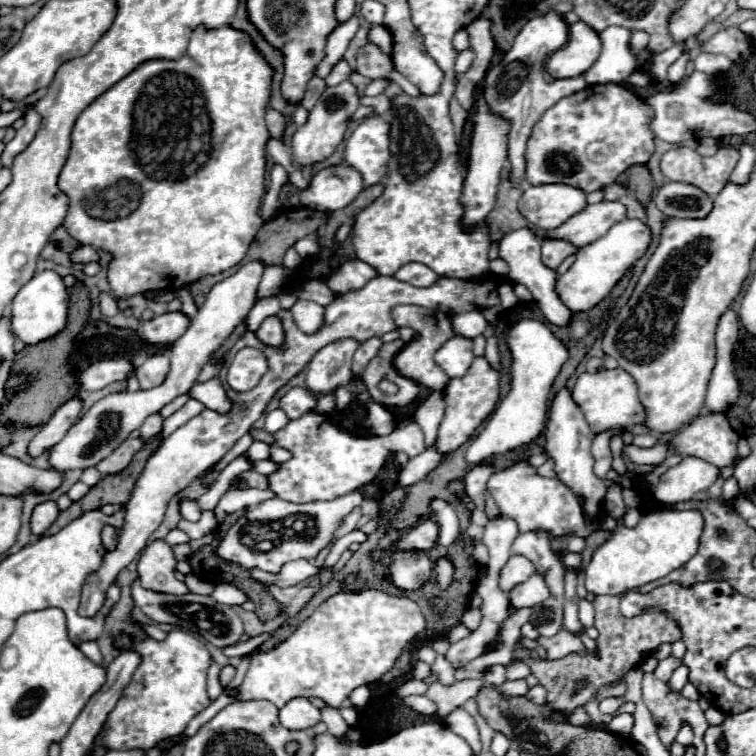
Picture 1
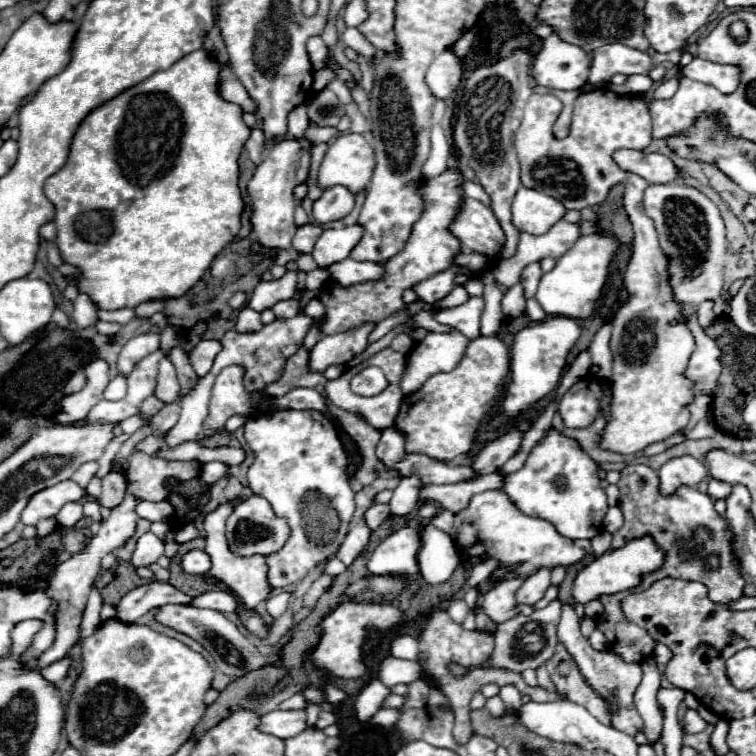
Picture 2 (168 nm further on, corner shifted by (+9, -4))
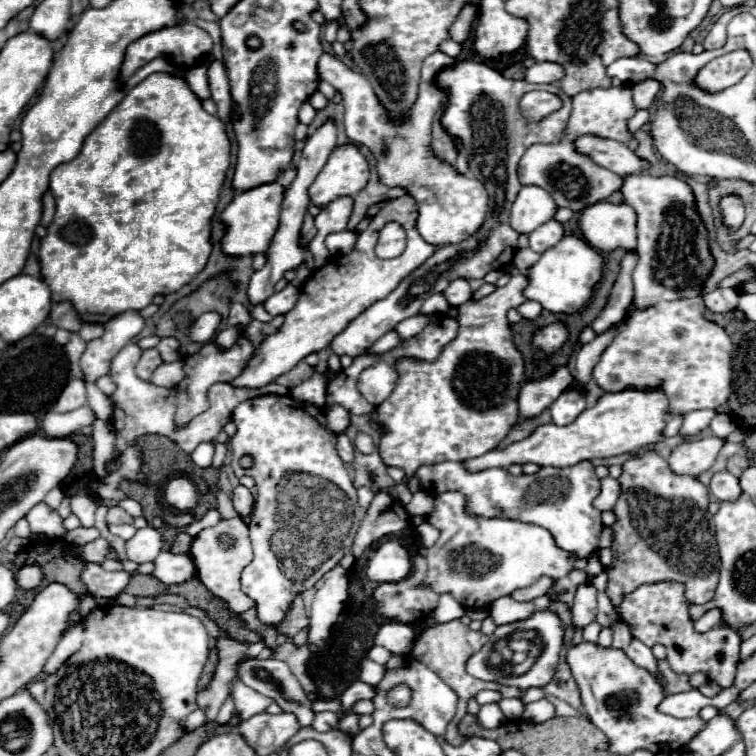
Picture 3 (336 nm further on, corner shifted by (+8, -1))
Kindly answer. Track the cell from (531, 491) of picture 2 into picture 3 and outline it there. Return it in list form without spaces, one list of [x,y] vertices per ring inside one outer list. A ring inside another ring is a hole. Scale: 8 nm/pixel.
[[[439,462],[431,466],[421,466],[417,470],[421,488],[429,494],[441,494],[449,490],[465,492],[469,500],[467,508],[479,516],[493,518],[513,518],[521,522],[531,522],[547,528],[557,546],[577,554],[577,558],[587,556],[597,548],[599,534],[603,530],[601,510],[593,508],[593,500],[599,496],[601,482],[595,474],[591,462],[579,462],[571,468],[551,468],[543,466],[535,474],[513,476],[505,468],[487,468],[481,472],[469,472],[463,462]]]

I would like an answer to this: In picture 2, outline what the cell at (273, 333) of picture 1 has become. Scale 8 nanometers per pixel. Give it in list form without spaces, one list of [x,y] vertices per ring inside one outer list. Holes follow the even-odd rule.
[[[242,307],[242,309],[240,309],[240,315],[238,315],[238,319],[236,319],[234,329],[236,329],[236,331],[242,331],[242,333],[260,331],[260,329],[262,329],[260,313],[256,313],[256,311],[250,309],[250,307]]]

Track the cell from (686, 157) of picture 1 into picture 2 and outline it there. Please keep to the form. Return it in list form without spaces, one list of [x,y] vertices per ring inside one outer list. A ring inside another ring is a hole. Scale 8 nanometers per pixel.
[[[620,149],[616,151],[616,155],[612,155],[612,159],[618,167],[622,167],[624,171],[632,171],[634,175],[640,175],[648,183],[668,183],[678,179],[678,169],[666,155],[660,153]]]

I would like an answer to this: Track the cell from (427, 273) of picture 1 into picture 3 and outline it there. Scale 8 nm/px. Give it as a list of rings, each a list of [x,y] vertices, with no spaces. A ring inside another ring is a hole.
[[[465,278],[451,280],[449,286],[443,290],[443,296],[447,298],[447,302],[451,306],[461,306],[471,298],[471,286],[469,286],[469,282]]]

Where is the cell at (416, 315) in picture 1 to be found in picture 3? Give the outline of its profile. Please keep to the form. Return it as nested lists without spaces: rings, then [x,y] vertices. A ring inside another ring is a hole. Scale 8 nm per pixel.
[[[403,194],[401,198],[389,202],[385,208],[381,208],[381,212],[379,212],[379,214],[371,220],[371,224],[367,226],[367,230],[361,232],[361,236],[359,236],[359,240],[357,240],[357,244],[355,244],[355,248],[353,248],[353,252],[349,252],[349,254],[345,254],[345,256],[331,258],[323,268],[319,268],[319,270],[313,272],[311,280],[301,288],[301,296],[299,296],[299,300],[297,300],[297,306],[295,306],[291,312],[285,314],[285,322],[283,322],[283,326],[279,328],[279,332],[273,334],[273,336],[269,336],[269,338],[263,342],[263,346],[259,348],[259,352],[257,352],[257,354],[249,360],[249,364],[245,366],[245,372],[243,372],[237,380],[231,380],[231,384],[233,384],[233,386],[245,386],[245,388],[259,388],[259,386],[265,386],[265,384],[273,382],[277,376],[289,372],[289,370],[291,370],[299,360],[303,360],[307,354],[319,352],[319,350],[327,348],[329,342],[333,340],[333,336],[337,336],[339,332],[343,332],[351,320],[355,320],[355,318],[357,318],[363,310],[367,310],[373,302],[377,302],[377,300],[385,298],[389,292],[393,292],[393,290],[399,286],[399,282],[401,282],[403,278],[407,278],[407,276],[409,276],[413,270],[417,270],[429,256],[433,256],[433,252],[435,252],[439,246],[429,244],[429,242],[425,242],[425,240],[421,238],[421,234],[417,232],[417,216],[419,216],[419,206],[417,206],[415,198],[409,196],[409,194]],[[389,220],[397,220],[397,222],[405,228],[405,232],[407,232],[407,248],[405,248],[405,252],[403,252],[401,256],[397,256],[397,258],[381,260],[381,258],[375,256],[375,250],[373,250],[373,248],[375,248],[379,230],[381,230],[383,224],[389,222]]]

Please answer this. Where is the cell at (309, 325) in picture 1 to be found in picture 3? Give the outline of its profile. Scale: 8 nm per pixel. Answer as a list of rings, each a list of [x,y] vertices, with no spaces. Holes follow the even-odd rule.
[[[287,284],[281,292],[275,292],[265,300],[265,310],[271,316],[287,314],[297,304],[297,298],[299,298],[299,288],[295,288],[293,284]]]

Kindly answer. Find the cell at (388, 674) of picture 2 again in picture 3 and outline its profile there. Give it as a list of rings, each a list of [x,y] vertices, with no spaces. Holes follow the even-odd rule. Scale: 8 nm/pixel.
[[[373,646],[371,650],[369,650],[369,654],[367,654],[373,662],[377,662],[377,664],[381,664],[381,666],[385,666],[387,662],[389,662],[389,658],[391,658],[391,652],[389,650],[385,650],[385,648],[381,648],[381,646]]]

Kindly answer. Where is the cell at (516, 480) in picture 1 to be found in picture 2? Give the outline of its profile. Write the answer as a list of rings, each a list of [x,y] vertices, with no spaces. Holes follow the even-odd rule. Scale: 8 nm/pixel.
[[[484,491],[472,495],[468,505],[454,513],[454,525],[456,533],[452,535],[452,541],[456,553],[460,555],[460,563],[468,561],[474,567],[488,559],[496,559],[498,567],[506,567],[506,573],[502,577],[498,577],[496,581],[482,581],[476,587],[480,595],[484,595],[488,589],[502,583],[504,579],[528,579],[542,567],[570,567],[592,553],[590,541],[572,541],[558,535],[558,531],[548,521],[520,513],[502,491]]]

